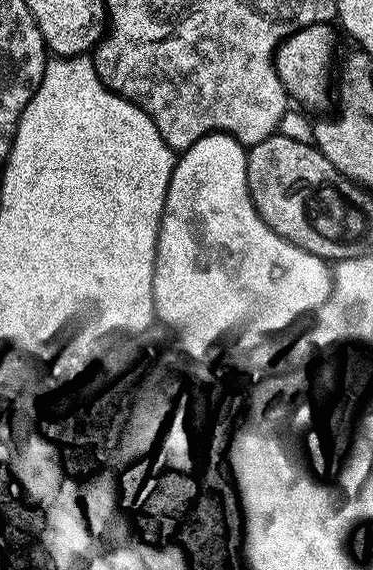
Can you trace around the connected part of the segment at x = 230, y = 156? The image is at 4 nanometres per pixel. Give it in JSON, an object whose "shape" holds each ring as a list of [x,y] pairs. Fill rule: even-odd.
{"shape":[[[208,131],[198,139],[194,139],[178,154],[177,168],[173,171],[169,186],[169,196],[165,198],[165,211],[162,213],[161,227],[157,230],[157,263],[153,273],[153,301],[156,314],[176,332],[181,342],[197,356],[198,360],[204,361],[206,364],[209,362],[213,367],[229,365],[237,367],[237,369],[244,368],[245,364],[250,363],[256,355],[263,353],[263,349],[275,345],[275,341],[279,341],[283,337],[287,337],[294,328],[328,304],[337,289],[334,272],[332,275],[330,270],[332,268],[328,260],[320,259],[315,253],[295,245],[295,241],[291,241],[286,235],[281,235],[274,230],[266,222],[264,216],[255,210],[255,200],[249,185],[247,147],[240,138],[229,131]]]}

